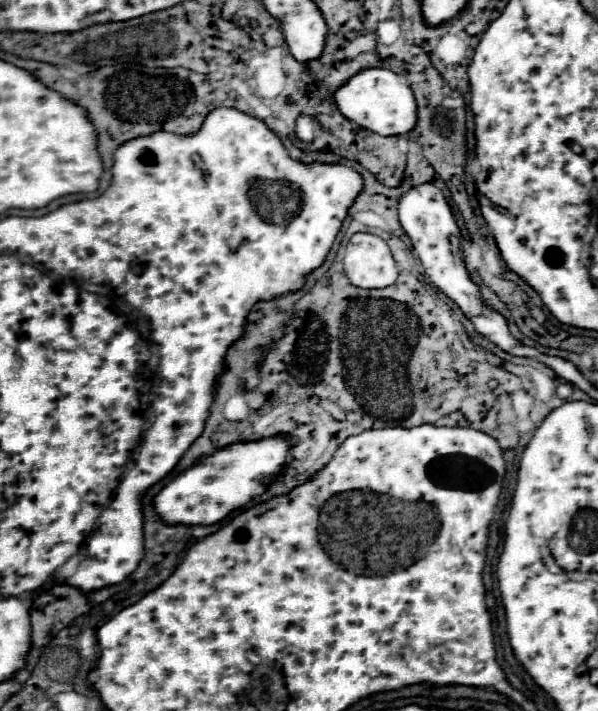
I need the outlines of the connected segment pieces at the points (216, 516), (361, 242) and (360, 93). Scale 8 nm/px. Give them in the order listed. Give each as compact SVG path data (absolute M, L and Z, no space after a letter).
M277 436L259 442L239 442L205 456L189 470L173 478L157 496L155 508L167 524L215 524L231 510L265 492L281 464L287 460L291 440Z
M355 234L345 252L345 274L357 288L387 288L397 282L397 266L389 246L375 234Z
M387 68L359 70L355 76L351 76L351 80L347 80L335 90L333 98L339 112L345 118L381 136L405 134L415 126L415 120L417 120L417 104L415 104L411 86L405 82L405 78L401 78L399 74Z

